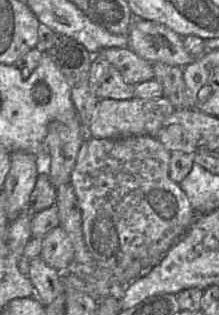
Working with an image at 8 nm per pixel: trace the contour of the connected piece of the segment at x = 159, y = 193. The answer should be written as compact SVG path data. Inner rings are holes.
M149 135L117 139L87 137L81 144L70 182L82 214L84 241L97 266L128 266L133 259L141 258L154 267L193 224L198 214L180 185L169 176L170 156L171 152Z

